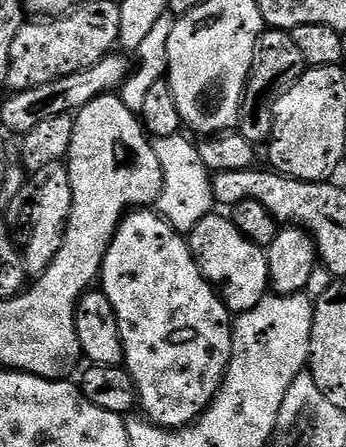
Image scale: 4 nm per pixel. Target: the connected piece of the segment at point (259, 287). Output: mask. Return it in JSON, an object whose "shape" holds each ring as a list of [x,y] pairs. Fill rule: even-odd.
{"shape":[[[219,212],[207,214],[202,220],[198,220],[195,228],[187,231],[186,237],[190,252],[202,272],[202,276],[210,283],[213,290],[216,291],[216,295],[224,301],[224,307],[227,308],[229,314],[239,316],[250,312],[250,308],[258,305],[269,293],[268,255],[265,247],[246,240],[246,236],[242,236],[242,232],[238,232],[238,228],[234,228],[231,217],[224,215],[223,218]]]}

